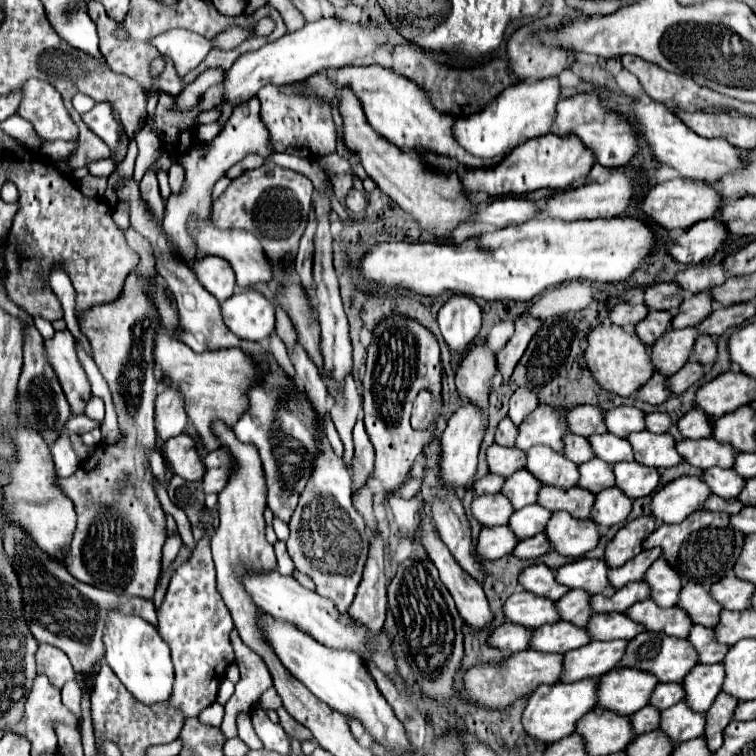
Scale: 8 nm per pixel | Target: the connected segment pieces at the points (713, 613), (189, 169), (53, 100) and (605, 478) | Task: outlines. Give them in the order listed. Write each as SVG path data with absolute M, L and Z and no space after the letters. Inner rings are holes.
M688 582L682 588L682 596L680 596L678 606L684 608L686 612L690 612L690 618L696 624L702 624L702 626L708 626L708 628L718 626L722 606L712 598L710 590L704 588L702 584Z
M258 98L248 100L246 104L242 104L242 108L236 108L232 112L232 116L224 124L222 132L210 144L204 144L202 152L198 152L196 148L192 148L192 150L186 150L186 152L182 152L178 156L178 162L184 168L186 178L184 178L180 194L172 194L166 200L166 216L164 216L162 224L166 224L166 232L170 232L170 238L174 240L174 244L178 244L178 252L182 252L182 260L186 260L186 262L192 260L194 254L196 254L194 244L190 244L190 236L186 236L186 220L192 214L194 216L208 216L210 206L212 206L212 200L210 200L212 186L220 178L224 178L226 172L234 164L238 164L240 160L244 160L246 156L258 154L258 156L266 158L266 156L272 154L270 152L270 140L266 140L266 128L262 128L258 112L260 112Z
M38 78L26 80L18 116L32 122L37 135L46 141L78 138L78 128L66 112L60 94L48 82Z
M594 458L594 460L580 466L580 482L578 482L578 486L598 494L604 488L612 488L614 484L616 484L616 476L614 476L612 464L604 462L600 458Z

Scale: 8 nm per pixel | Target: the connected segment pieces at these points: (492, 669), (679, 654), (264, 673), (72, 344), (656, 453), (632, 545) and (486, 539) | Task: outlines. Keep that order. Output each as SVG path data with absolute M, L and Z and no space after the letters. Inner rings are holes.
M538 650L518 652L518 654L512 654L502 666L478 664L472 670L468 670L464 674L464 690L460 692L460 696L480 702L488 708L506 708L516 698L532 694L542 684L556 684L560 680L562 668L564 668L562 654L548 654L548 652L538 652Z
M642 632L634 640L630 640L630 648L626 650L626 656L622 658L622 666L638 668L652 672L660 682L682 682L684 676L698 664L698 652L686 638L674 638L666 636L662 632Z
M236 630L232 632L230 638L232 638L236 664L240 668L240 682L236 684L232 698L224 706L226 716L220 730L226 738L236 738L238 714L250 714L254 710L260 696L272 686L272 676L266 664L262 664L262 658L242 642Z
M64 330L56 332L54 338L44 340L44 354L60 380L60 386L70 402L70 408L78 414L84 412L86 402L92 398L88 378L76 358L76 340L74 336Z
M648 430L634 432L634 436L628 436L634 458L640 464L656 466L656 468L670 468L682 462L682 456L676 452L676 440L670 434L654 434Z
M640 516L618 530L614 540L606 546L606 560L610 568L618 568L626 564L630 558L642 552L642 542L650 536L656 528L654 516Z
M492 526L492 528L482 528L478 544L476 544L476 552L480 558L486 560L496 560L502 558L506 554L510 554L516 544L518 544L518 536L510 530L510 526Z

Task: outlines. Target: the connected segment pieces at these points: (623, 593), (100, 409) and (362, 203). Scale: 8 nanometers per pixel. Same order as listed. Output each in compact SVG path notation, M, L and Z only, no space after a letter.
M638 580L638 582L630 582L626 584L624 588L620 588L614 596L602 596L602 594L596 594L592 598L592 608L594 612L626 612L632 604L640 602L640 600L646 600L650 598L650 584L644 582L644 580Z
M92 398L86 406L86 412L84 412L88 418L100 422L104 418L104 402L100 398Z
M350 190L348 196L346 196L346 208L350 212L362 212L366 208L366 198L362 192L358 190Z

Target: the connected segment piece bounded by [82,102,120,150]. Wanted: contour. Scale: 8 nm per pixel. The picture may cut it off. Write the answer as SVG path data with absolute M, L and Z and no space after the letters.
M108 102L96 104L90 112L82 114L82 120L98 138L102 138L110 146L110 150L114 150L114 144L118 144L120 124Z

